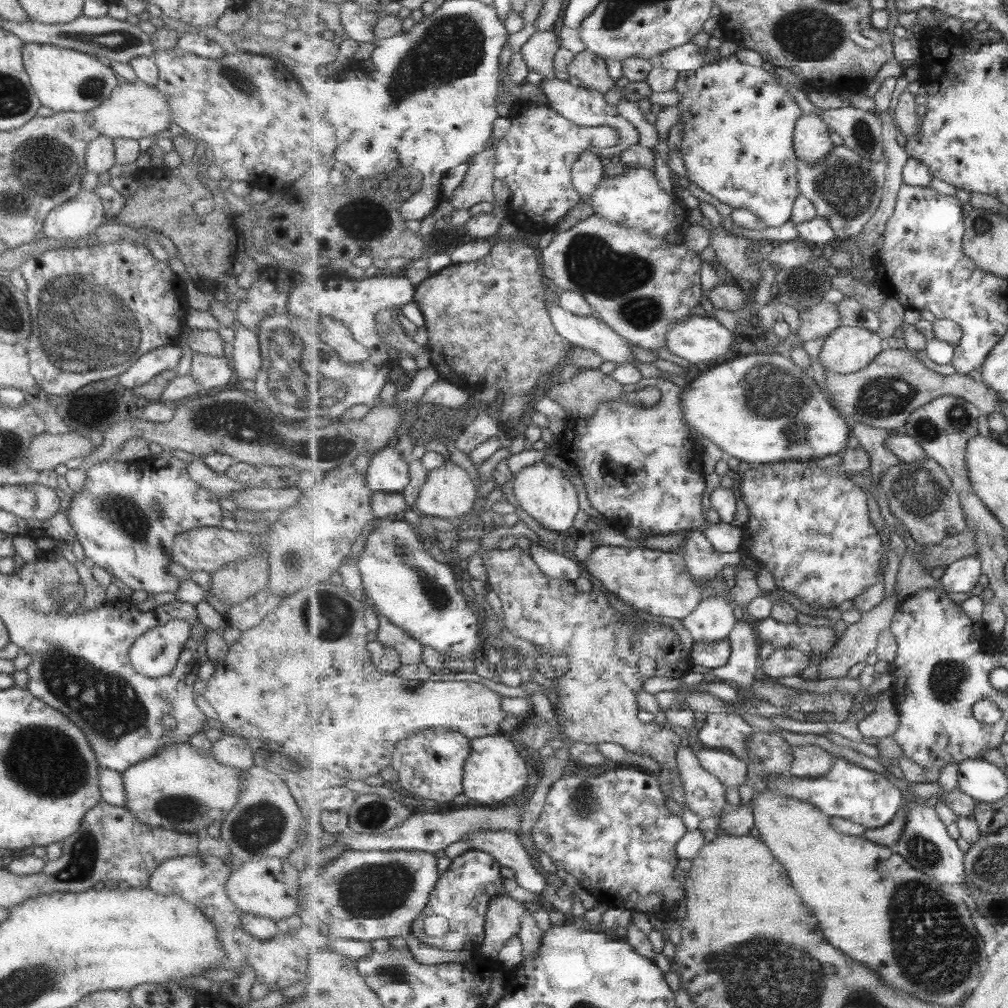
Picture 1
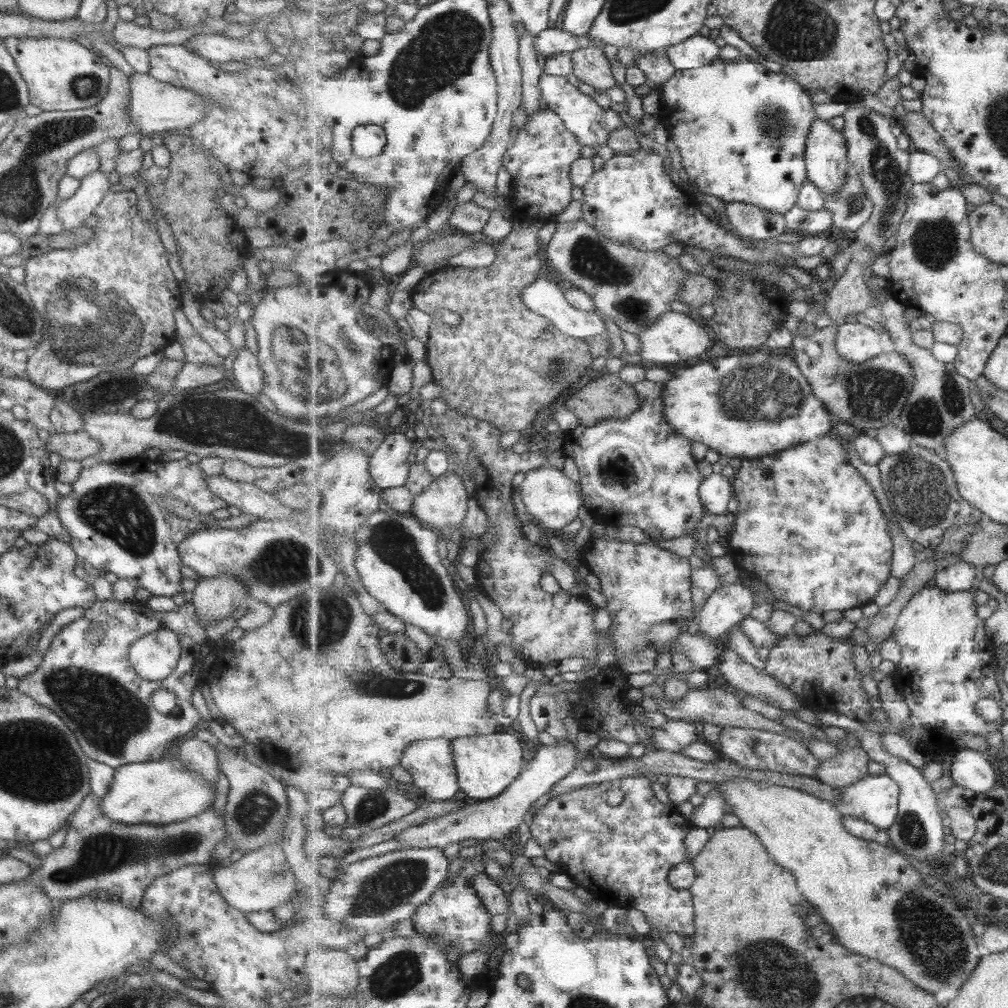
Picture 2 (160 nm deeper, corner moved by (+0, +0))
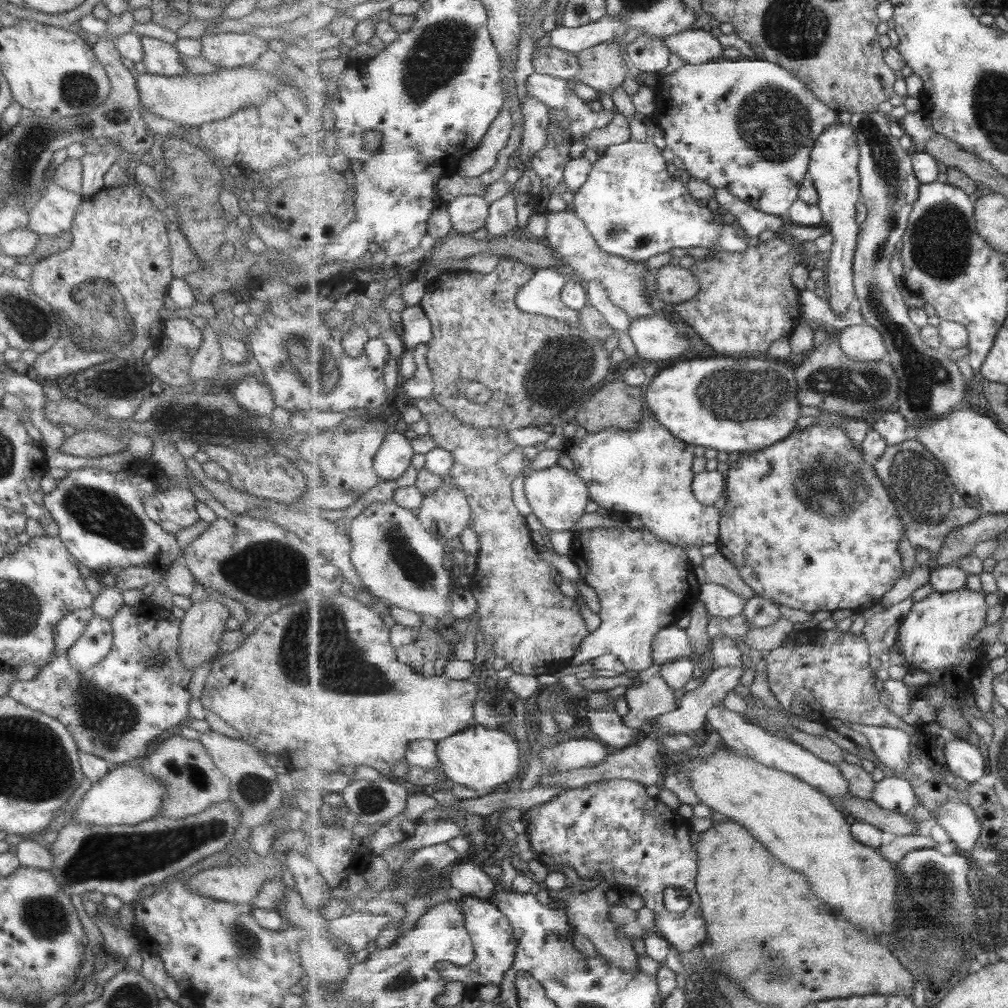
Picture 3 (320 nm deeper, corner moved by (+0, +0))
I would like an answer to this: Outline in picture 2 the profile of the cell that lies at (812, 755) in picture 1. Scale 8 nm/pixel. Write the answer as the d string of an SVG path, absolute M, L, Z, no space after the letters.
M858 740L855 748L846 747L835 757L820 760L815 779L838 789L847 787L869 777L869 764L871 759Z

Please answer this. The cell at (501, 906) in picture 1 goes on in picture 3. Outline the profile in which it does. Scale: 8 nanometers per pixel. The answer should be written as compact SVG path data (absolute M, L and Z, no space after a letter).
M469 860L449 868L442 879L457 888L463 896L482 898L484 902L492 901L494 879L483 868Z

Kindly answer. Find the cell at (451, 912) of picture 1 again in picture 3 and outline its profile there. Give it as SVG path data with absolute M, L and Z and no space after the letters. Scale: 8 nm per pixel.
M462 897L464 900L463 912L465 915L465 928L471 933L476 959L467 966L456 966L451 962L437 962L435 970L445 982L460 981L467 986L497 986L501 988L507 972L513 968L517 960L519 950L519 939L515 938L515 930L509 922L509 917L501 912L498 905L493 902L484 902L478 897Z

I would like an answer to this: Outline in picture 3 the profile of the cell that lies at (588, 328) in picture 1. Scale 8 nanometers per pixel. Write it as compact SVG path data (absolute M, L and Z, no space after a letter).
M553 268L537 269L536 275L521 287L517 295L518 308L529 314L550 316L571 326L583 327L579 312L569 309L562 300L562 292L569 279Z

